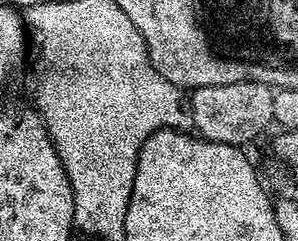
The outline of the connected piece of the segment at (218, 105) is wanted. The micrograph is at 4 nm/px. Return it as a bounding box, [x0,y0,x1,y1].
[190,81,273,147]

